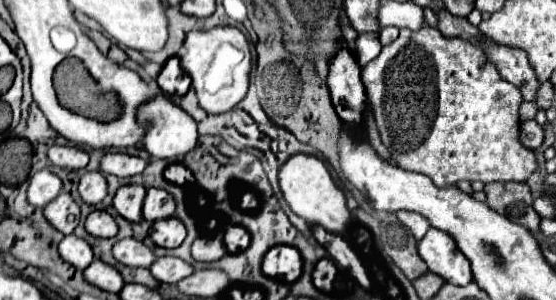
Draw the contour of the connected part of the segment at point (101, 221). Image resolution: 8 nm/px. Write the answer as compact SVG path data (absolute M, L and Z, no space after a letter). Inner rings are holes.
M92 211L86 219L86 231L94 237L110 239L110 237L116 237L118 225L112 219L112 215L108 215L106 211Z

